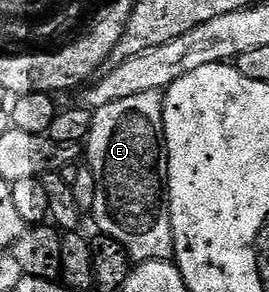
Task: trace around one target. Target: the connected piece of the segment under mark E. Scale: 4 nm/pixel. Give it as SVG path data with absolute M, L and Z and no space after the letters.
M144 92L95 110L92 130L86 138L86 161L96 180L90 213L92 217L96 216L99 232L118 239L133 262L169 260L174 254L174 239L168 210L163 96Z

